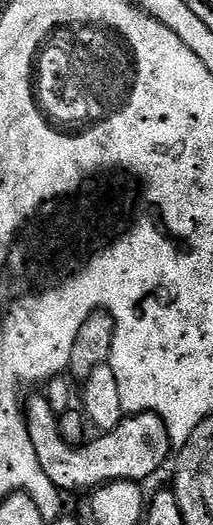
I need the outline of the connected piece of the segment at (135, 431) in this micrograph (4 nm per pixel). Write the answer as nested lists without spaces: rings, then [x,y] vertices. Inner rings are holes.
[[[45,395],[31,398],[29,403],[27,401],[24,404],[23,408],[25,411],[27,435],[31,435],[31,447],[35,447],[35,459],[39,459],[39,467],[43,471],[43,475],[47,475],[47,479],[51,479],[53,489],[57,491],[59,489],[66,489],[69,493],[77,493],[80,489],[92,491],[100,486],[110,485],[112,481],[145,483],[145,480],[152,473],[160,471],[161,464],[168,459],[169,453],[171,457],[167,427],[163,423],[163,419],[159,419],[159,415],[154,413],[134,413],[126,416],[113,430],[102,432],[100,435],[97,435],[97,438],[94,436],[84,447],[78,447],[63,443],[63,439],[57,433],[58,415],[51,411],[51,406]]]

